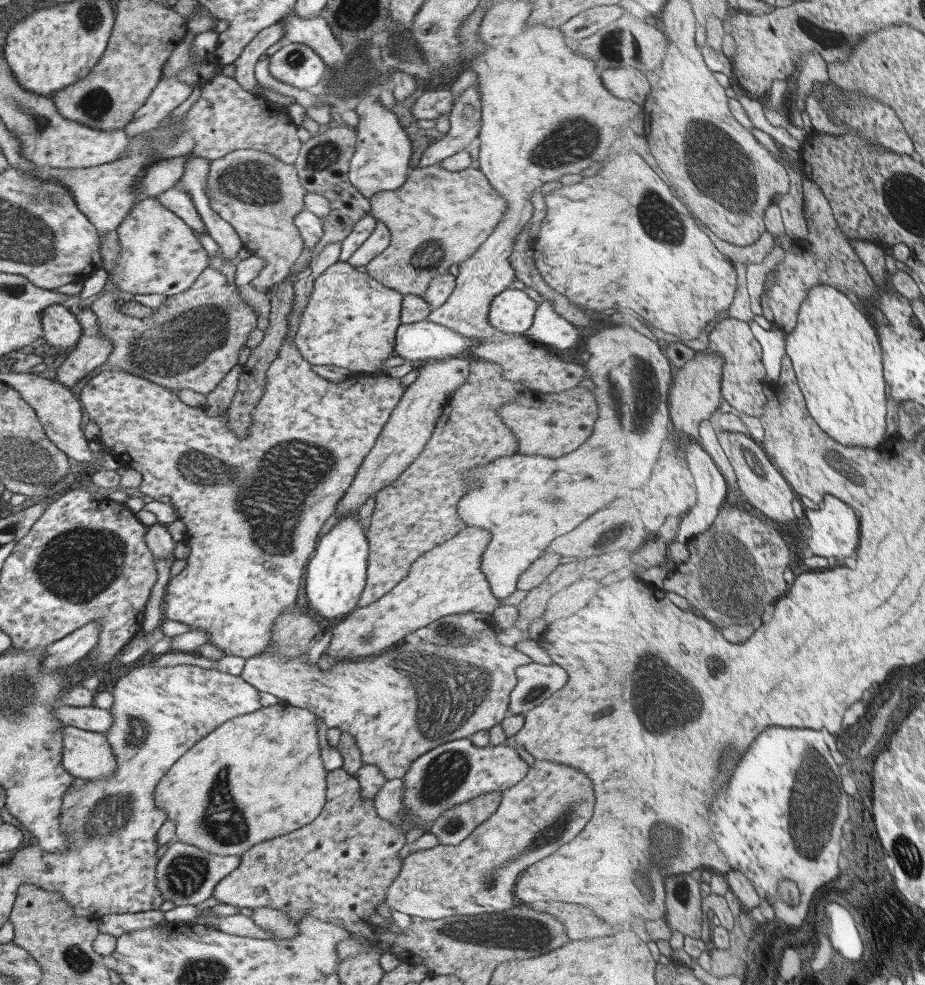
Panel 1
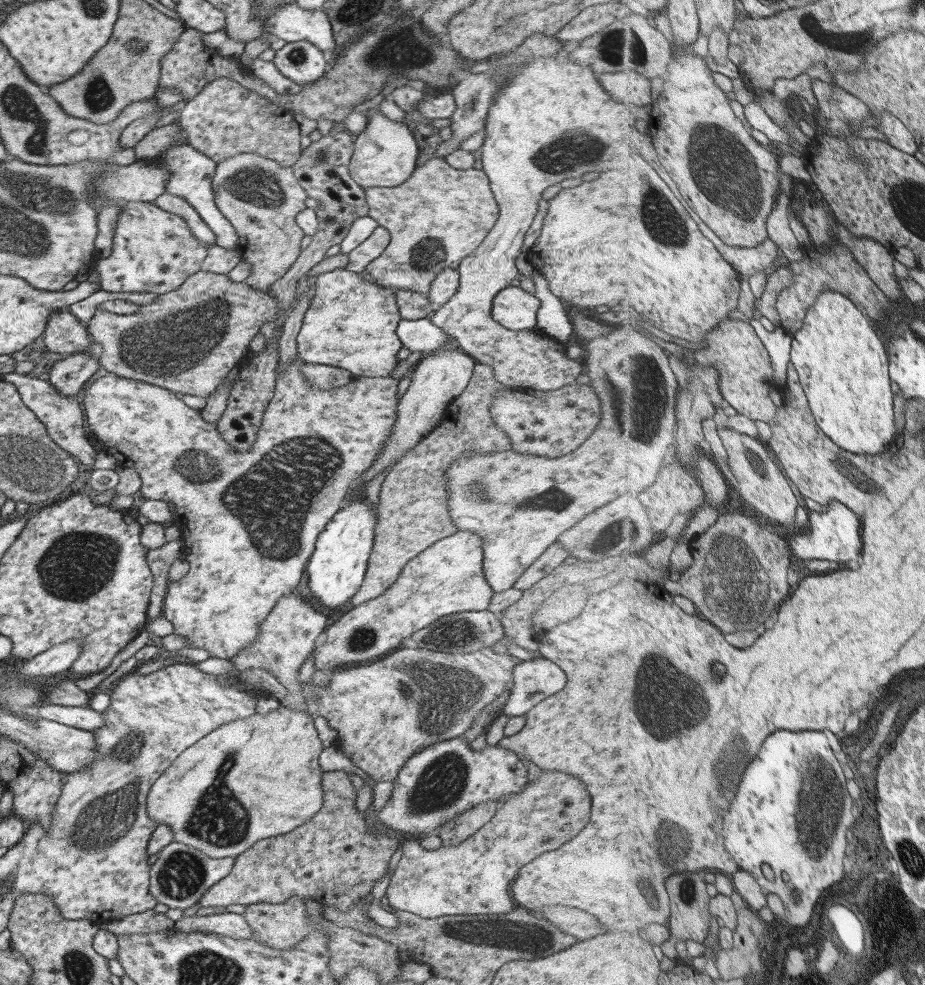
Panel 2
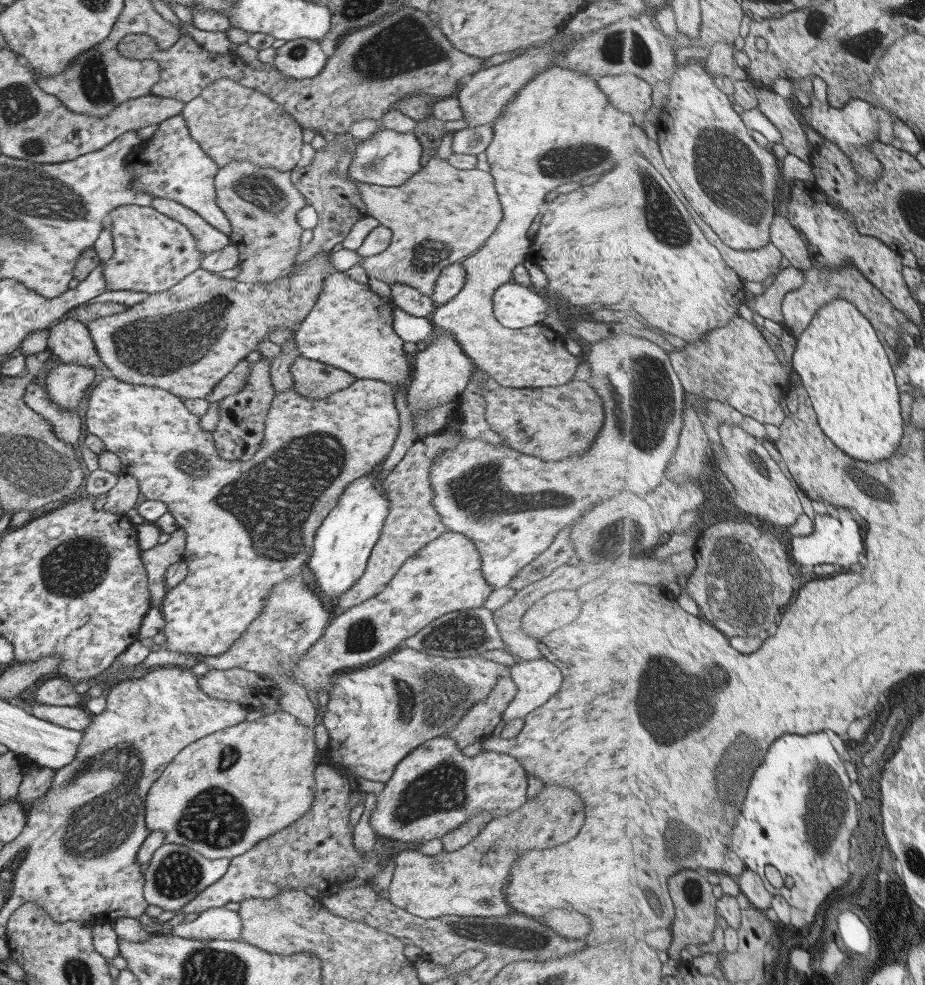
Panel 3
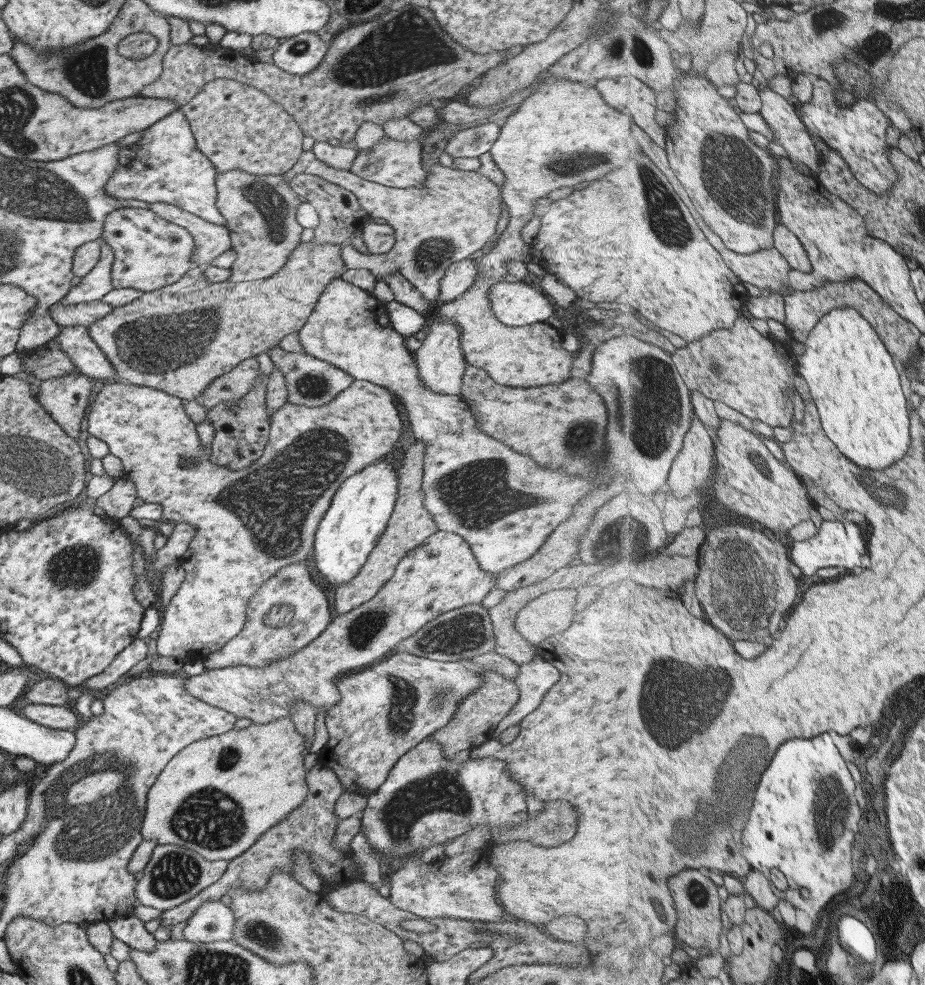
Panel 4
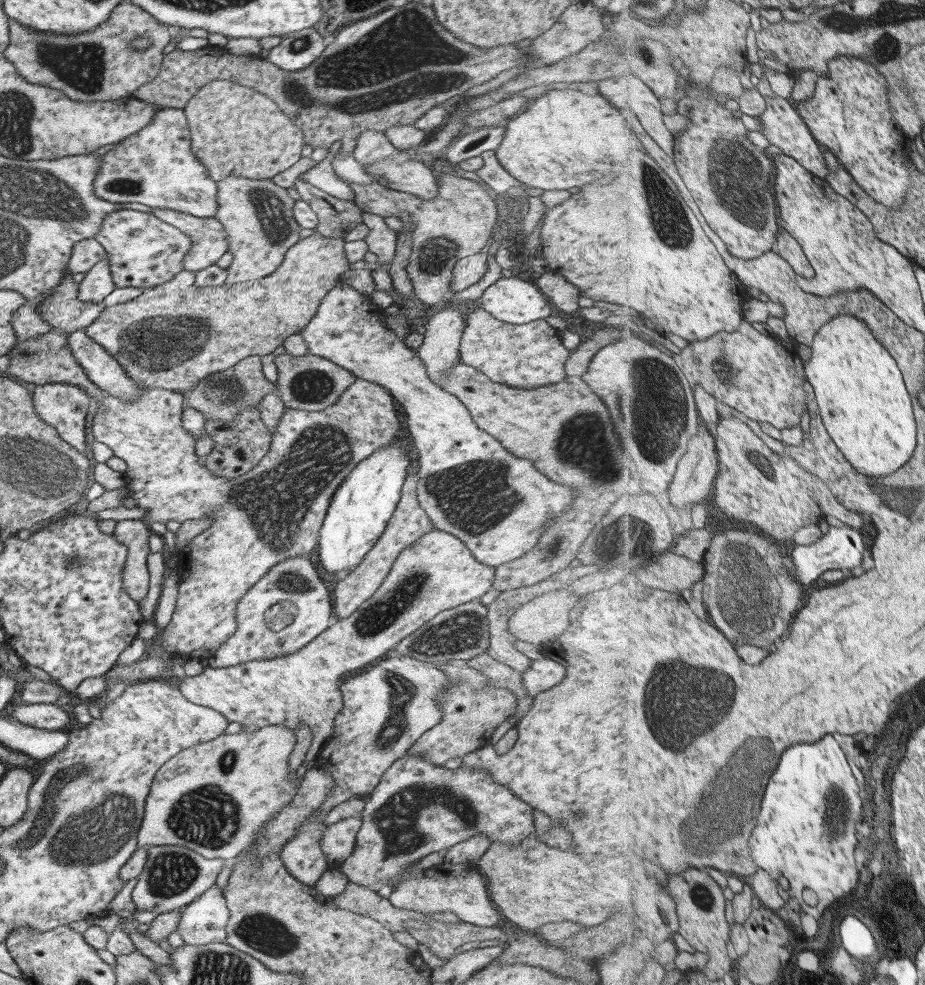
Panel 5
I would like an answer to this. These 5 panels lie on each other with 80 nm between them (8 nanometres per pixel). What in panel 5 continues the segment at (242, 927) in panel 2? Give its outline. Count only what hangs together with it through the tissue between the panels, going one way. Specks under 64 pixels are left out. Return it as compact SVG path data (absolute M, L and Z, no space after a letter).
M211 885L199 896L196 896L189 904L181 910L181 916L174 930L179 934L183 944L189 946L199 946L215 942L223 943L226 935L226 922L229 920L224 896L221 890L215 885Z

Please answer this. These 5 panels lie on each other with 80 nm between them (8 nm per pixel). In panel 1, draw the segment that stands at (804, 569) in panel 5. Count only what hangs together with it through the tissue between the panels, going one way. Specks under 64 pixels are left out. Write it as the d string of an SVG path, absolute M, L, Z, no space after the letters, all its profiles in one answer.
M828 494L824 498L824 502L819 505L820 509L805 509L805 517L808 519L809 530L807 536L801 538L801 542L797 540L796 553L805 555L824 556L825 558L840 558L853 556L857 546L859 546L859 534L861 534L861 526L859 526L859 517L856 509L843 502L843 499Z

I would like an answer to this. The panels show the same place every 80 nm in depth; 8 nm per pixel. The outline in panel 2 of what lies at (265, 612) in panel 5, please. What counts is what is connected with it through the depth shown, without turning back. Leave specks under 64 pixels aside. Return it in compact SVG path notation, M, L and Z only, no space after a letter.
M296 590L283 593L271 607L270 613L258 624L259 633L255 635L254 641L227 659L239 672L248 668L268 670L286 690L286 695L278 699L280 706L309 713L304 694L296 678L297 669L312 652L315 638L326 629L328 623L329 618L317 612L307 600L303 600L298 595Z

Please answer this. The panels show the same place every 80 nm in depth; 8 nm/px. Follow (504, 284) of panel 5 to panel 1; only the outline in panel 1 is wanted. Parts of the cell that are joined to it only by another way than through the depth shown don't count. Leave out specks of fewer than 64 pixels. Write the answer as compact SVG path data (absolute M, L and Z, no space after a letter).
M503 290L491 300L487 322L503 334L521 335L532 324L537 304L522 290Z

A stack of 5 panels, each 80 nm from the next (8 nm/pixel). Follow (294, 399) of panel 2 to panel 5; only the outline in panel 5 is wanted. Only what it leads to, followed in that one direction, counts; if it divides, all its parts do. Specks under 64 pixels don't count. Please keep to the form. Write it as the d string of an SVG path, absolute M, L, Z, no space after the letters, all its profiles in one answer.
M355 379L340 395L335 404L324 408L323 410L305 411L295 410L293 408L286 408L277 421L275 433L270 436L270 445L265 456L256 464L255 467L249 469L247 472L240 475L239 478L222 478L222 476L213 476L209 470L204 466L203 461L197 461L198 458L193 453L193 437L181 427L181 409L180 405L185 404L181 393L163 389L151 389L142 387L140 395L136 400L126 402L111 396L104 396L102 404L98 406L97 413L93 419L93 426L91 427L91 434L93 440L102 442L112 450L112 456L116 456L125 462L126 470L123 472L127 478L126 487L129 490L129 502L132 506L137 508L144 508L146 513L141 519L149 522L183 522L191 519L198 519L199 517L207 517L211 520L211 524L198 534L194 536L179 552L176 561L176 571L179 578L178 591L176 595L176 603L174 611L171 615L170 621L166 627L163 628L162 640L160 640L160 647L164 651L179 652L181 657L196 657L198 655L213 654L220 644L223 644L235 632L235 611L237 601L245 594L254 584L267 572L273 568L273 564L281 562L289 557L296 557L299 555L307 555L313 550L318 541L318 532L321 523L326 515L329 501L335 489L338 488L339 483L346 477L346 474L365 457L378 450L379 447L389 444L397 432L399 432L399 420L393 408L392 396L378 384L363 379Z

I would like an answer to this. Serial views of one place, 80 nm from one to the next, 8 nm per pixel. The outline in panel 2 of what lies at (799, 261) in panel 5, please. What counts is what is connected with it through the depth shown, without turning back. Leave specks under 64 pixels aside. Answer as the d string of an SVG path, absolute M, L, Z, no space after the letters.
M782 193L777 197L777 203L772 213L768 216L768 233L789 261L804 260L807 255L803 245L799 242L790 223L788 209L792 204L793 196Z

